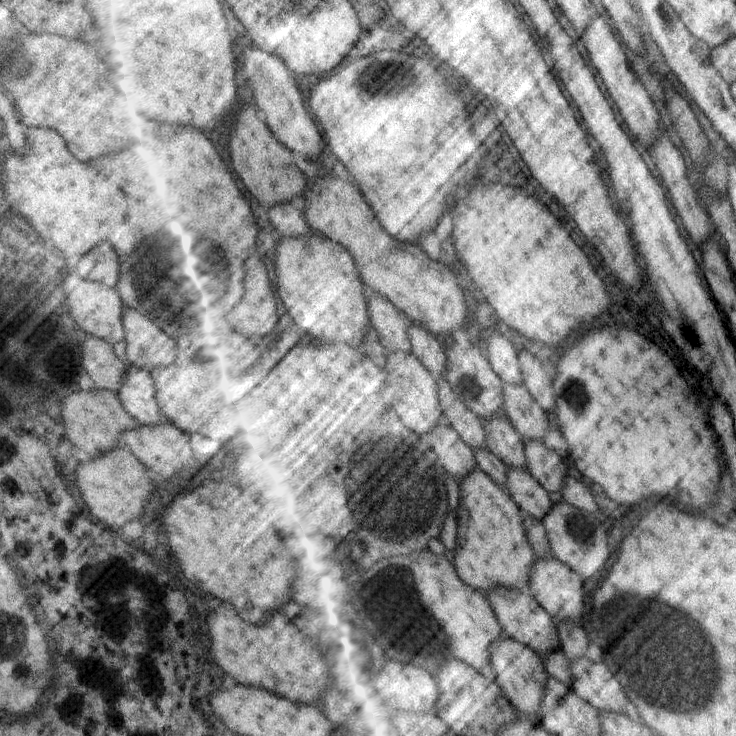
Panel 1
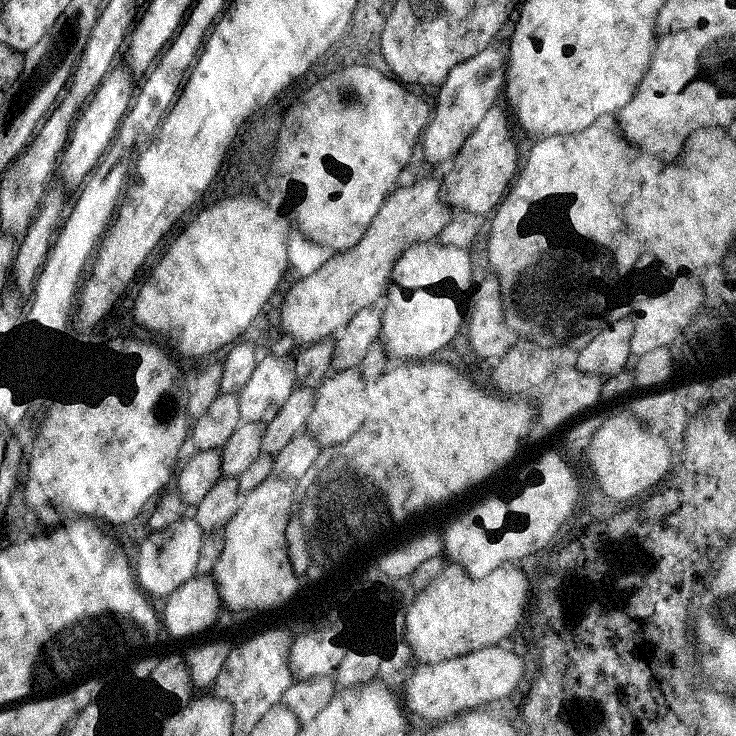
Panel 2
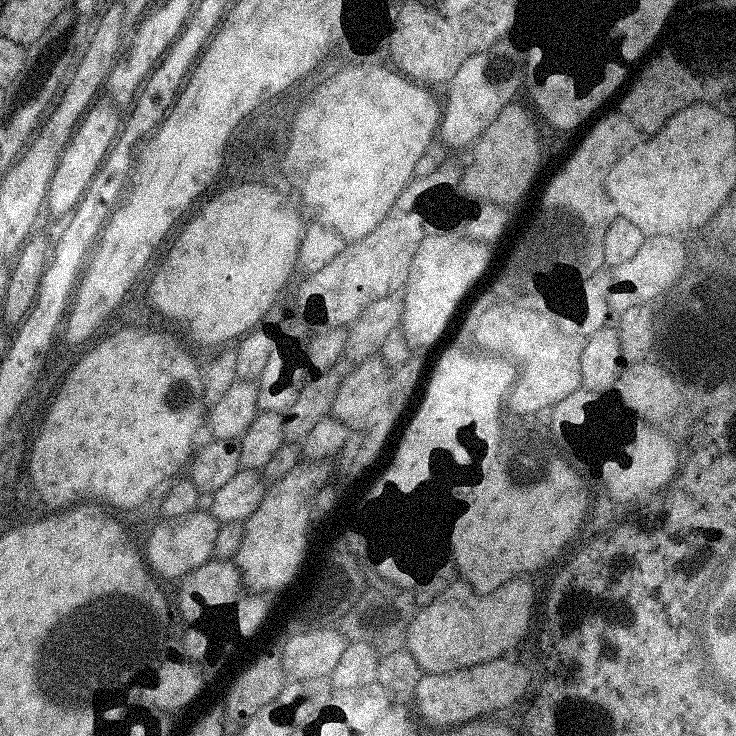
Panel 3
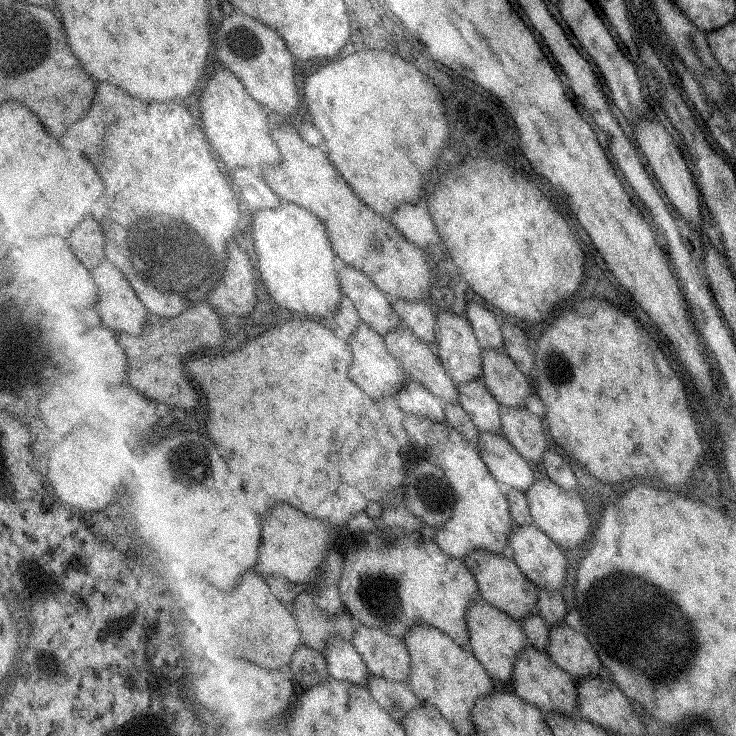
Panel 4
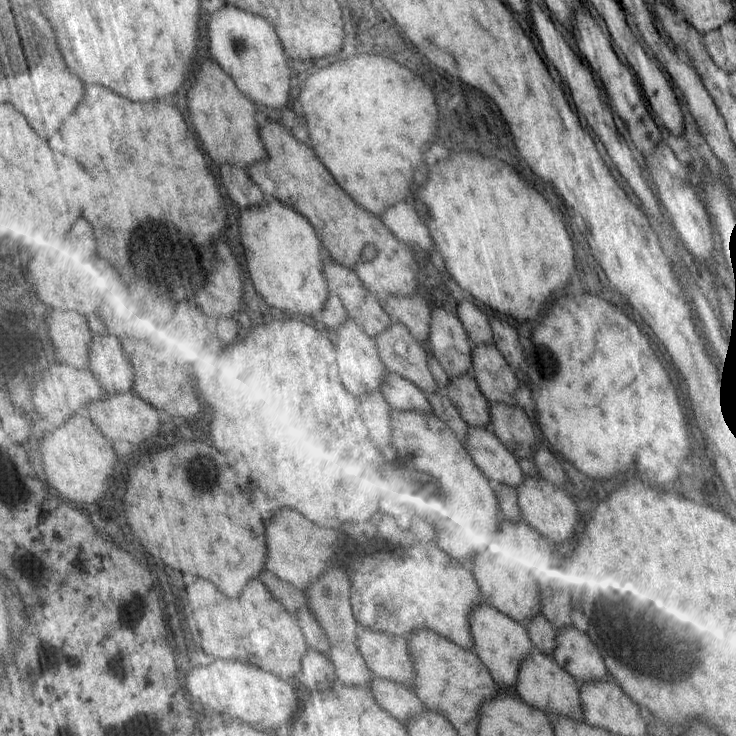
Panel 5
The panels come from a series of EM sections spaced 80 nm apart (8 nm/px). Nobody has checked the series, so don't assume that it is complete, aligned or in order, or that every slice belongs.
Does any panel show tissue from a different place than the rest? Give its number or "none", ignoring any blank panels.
none

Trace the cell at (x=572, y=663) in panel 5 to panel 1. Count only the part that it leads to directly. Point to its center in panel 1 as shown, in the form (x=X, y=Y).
(x=591, y=680)

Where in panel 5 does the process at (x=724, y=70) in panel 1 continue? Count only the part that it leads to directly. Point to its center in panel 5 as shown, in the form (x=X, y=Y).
(x=725, y=46)

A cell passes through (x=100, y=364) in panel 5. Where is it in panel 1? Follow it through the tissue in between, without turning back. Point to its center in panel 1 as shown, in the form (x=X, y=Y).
(x=139, y=392)

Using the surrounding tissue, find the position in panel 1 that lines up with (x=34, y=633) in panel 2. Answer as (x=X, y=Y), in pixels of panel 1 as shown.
(x=705, y=610)

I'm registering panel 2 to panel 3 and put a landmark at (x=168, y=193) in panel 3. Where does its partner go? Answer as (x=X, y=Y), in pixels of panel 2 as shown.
(x=164, y=195)

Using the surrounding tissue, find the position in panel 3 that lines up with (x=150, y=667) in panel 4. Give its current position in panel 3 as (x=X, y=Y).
(x=579, y=651)

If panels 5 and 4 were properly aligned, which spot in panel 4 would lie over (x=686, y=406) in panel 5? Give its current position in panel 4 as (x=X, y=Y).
(x=690, y=401)

